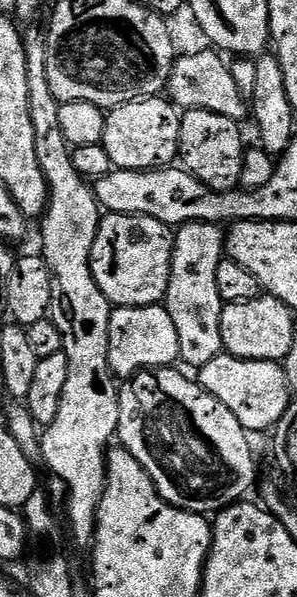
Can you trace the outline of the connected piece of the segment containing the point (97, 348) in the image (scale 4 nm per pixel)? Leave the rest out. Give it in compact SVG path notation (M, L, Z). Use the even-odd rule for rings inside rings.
M31 25L25 31L26 71L28 72L28 108L32 116L32 128L36 140L36 160L40 160L40 168L46 177L50 189L50 202L46 212L40 219L42 225L42 247L40 253L46 259L52 280L52 304L48 317L60 328L62 349L68 360L68 380L64 380L64 392L60 396L60 408L56 412L56 420L41 431L41 461L46 462L53 477L64 487L64 503L66 502L66 518L70 521L68 534L80 549L89 551L94 545L98 505L102 493L106 490L106 455L108 447L115 441L120 420L120 404L118 403L119 383L108 364L108 332L110 331L110 311L112 303L106 299L104 292L96 284L90 267L92 244L98 235L98 227L102 225L103 211L94 195L91 183L82 177L72 164L72 148L64 140L64 131L60 128L60 103L52 96L52 88L48 85L48 40L46 30Z

